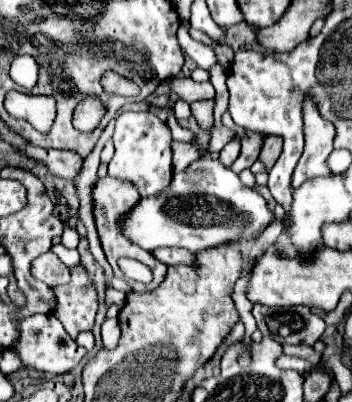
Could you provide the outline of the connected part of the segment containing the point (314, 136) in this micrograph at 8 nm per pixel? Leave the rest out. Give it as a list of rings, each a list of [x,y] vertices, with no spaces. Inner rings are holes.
[[[306,98],[304,102],[304,136],[306,136],[306,146],[294,170],[292,188],[300,188],[310,178],[330,174],[326,166],[326,158],[332,152],[334,126],[332,122],[320,116],[316,104],[310,98]]]

